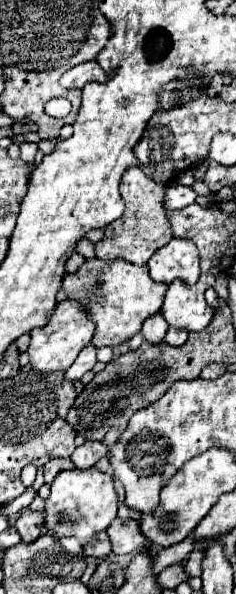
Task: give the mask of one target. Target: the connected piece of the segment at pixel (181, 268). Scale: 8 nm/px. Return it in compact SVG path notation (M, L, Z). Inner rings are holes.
M171 239L153 253L147 267L155 281L169 285L175 279L181 279L187 285L195 285L199 279L199 253L189 239Z

